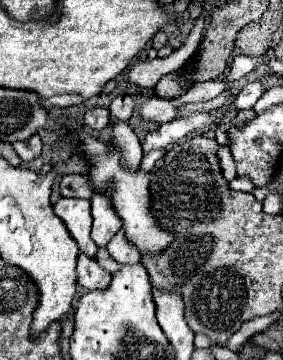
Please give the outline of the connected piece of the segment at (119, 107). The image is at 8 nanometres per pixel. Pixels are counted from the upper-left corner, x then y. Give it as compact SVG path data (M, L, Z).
M121 94L109 106L109 124L127 122L131 118L131 114L133 114L133 96Z

